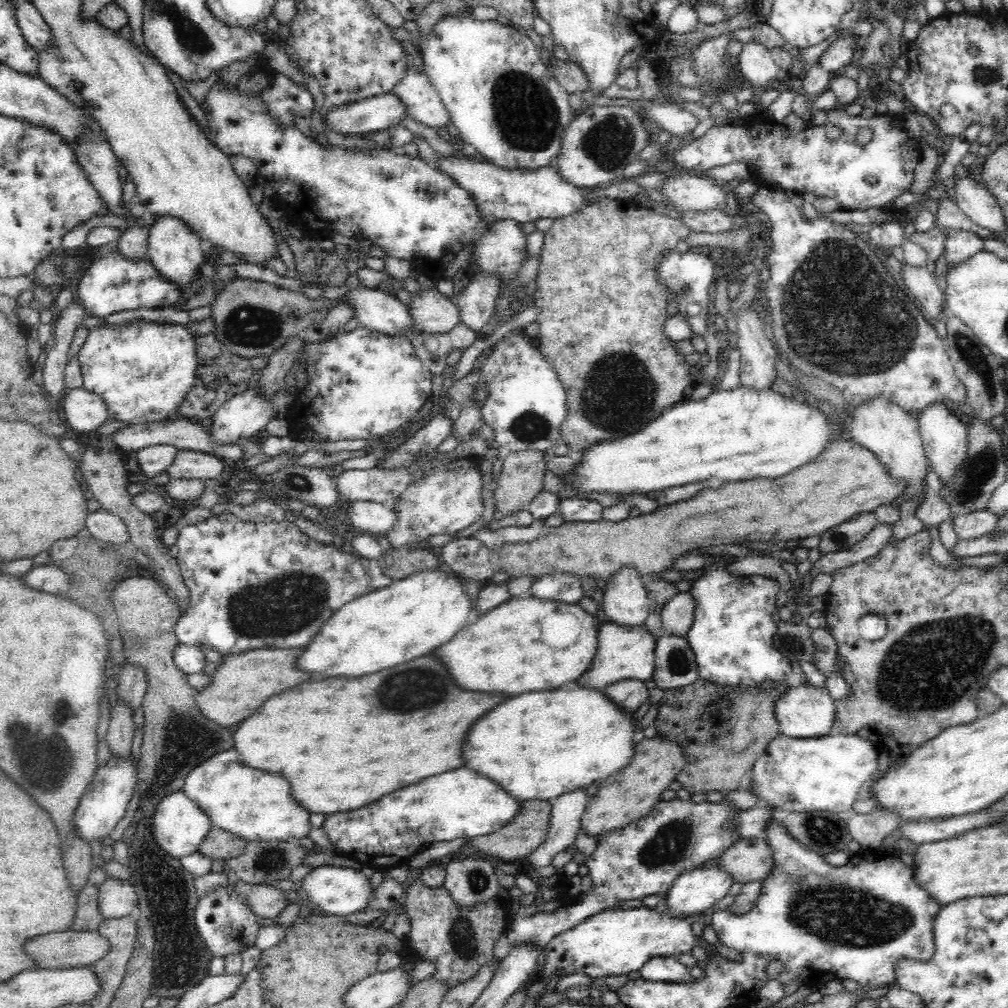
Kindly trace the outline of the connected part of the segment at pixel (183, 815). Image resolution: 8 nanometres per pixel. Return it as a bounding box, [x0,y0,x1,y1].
[148,789,211,859]

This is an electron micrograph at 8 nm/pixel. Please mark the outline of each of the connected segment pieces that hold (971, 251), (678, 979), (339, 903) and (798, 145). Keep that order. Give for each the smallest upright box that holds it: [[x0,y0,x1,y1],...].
[[937,229,982,274],[638,957,693,984],[298,865,373,917],[669,108,922,210]]

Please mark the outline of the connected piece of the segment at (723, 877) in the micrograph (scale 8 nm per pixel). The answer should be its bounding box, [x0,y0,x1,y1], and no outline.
[664,868,732,917]

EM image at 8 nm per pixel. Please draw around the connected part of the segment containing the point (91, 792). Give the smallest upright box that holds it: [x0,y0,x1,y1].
[74,758,138,844]

